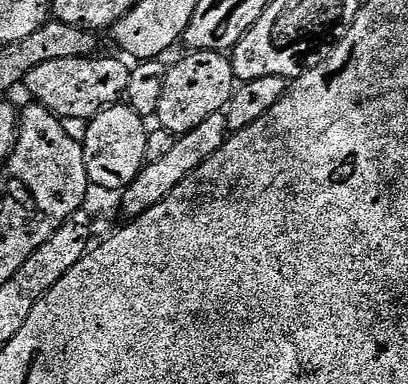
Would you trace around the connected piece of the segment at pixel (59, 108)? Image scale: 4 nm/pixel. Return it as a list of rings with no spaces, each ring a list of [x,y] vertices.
[[[88,58],[49,60],[31,68],[23,75],[23,86],[29,89],[34,103],[46,106],[62,120],[82,118],[88,120],[107,106],[120,103],[129,79],[130,67],[117,58]]]

